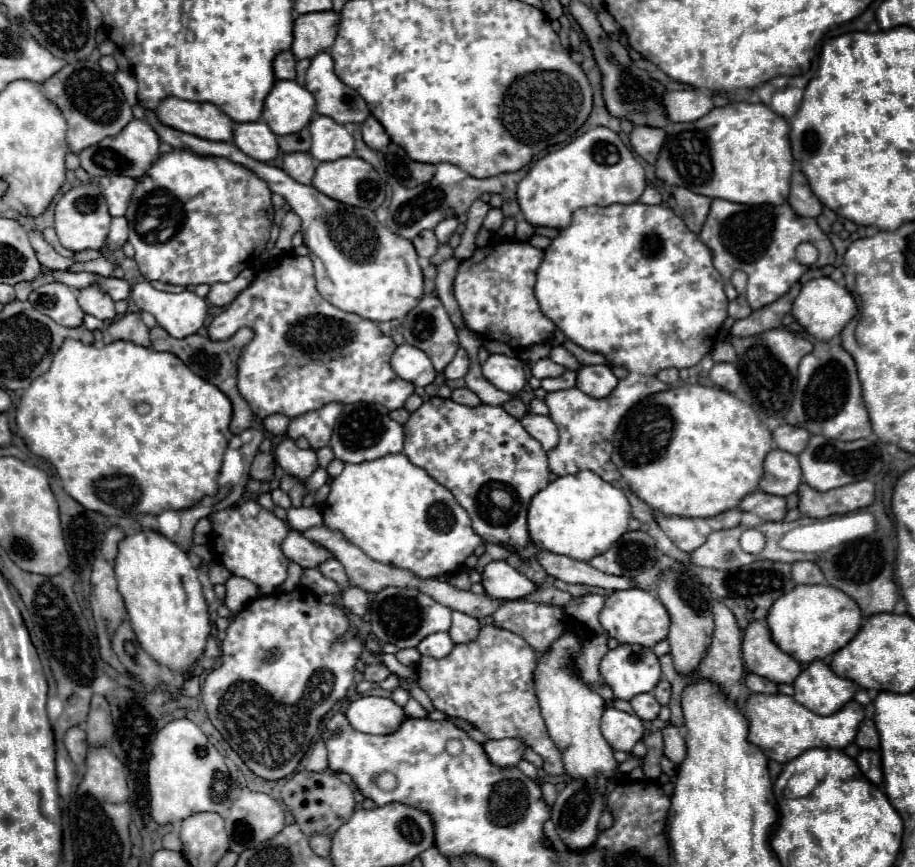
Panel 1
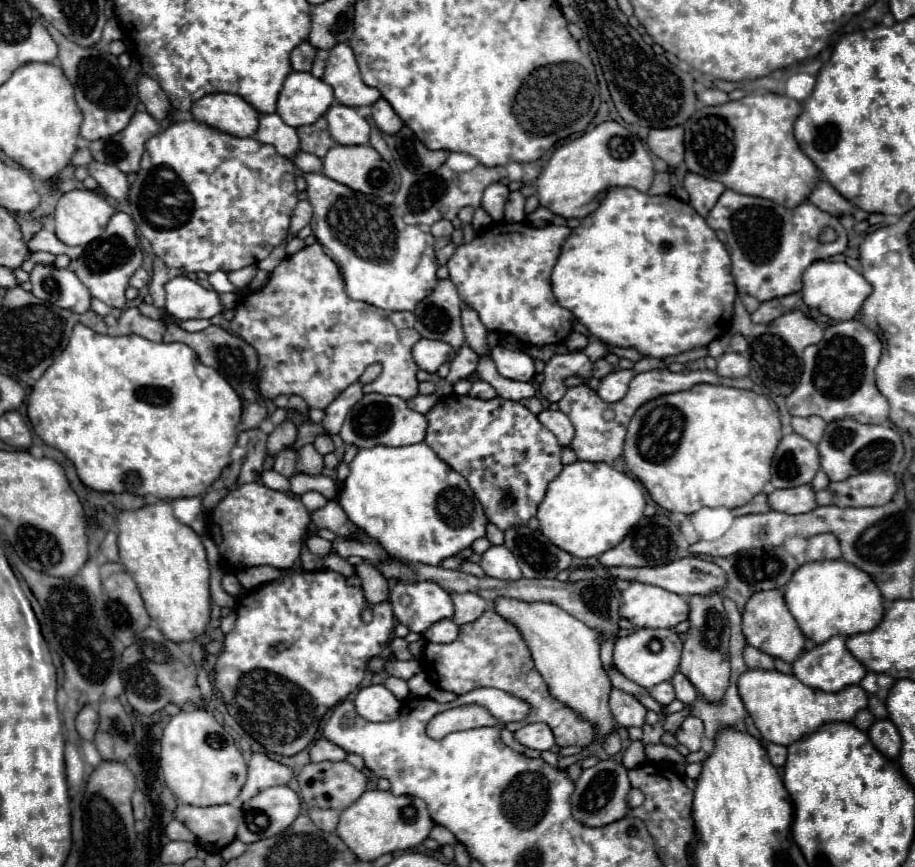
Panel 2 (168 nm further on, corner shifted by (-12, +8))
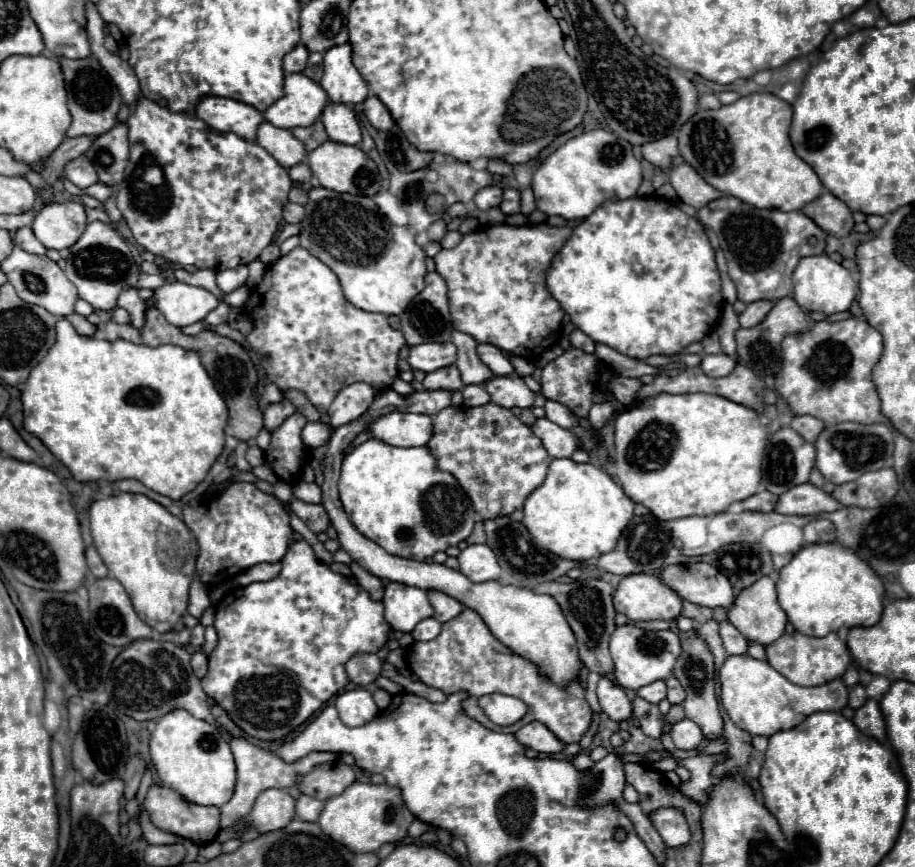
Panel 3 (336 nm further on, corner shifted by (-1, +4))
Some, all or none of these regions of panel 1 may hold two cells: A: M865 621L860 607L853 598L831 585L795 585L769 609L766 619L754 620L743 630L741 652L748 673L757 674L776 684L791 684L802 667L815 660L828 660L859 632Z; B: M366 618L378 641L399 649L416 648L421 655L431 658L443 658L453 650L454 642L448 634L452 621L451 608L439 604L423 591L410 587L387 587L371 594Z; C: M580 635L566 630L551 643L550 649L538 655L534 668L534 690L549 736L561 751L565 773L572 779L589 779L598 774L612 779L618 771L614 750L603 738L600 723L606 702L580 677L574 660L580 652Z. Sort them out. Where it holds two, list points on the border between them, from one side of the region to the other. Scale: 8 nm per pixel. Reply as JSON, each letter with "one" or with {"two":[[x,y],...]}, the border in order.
{"A":{"two":[[766,619],[772,639],[802,666]]},"B":{"two":[[447,632],[435,631],[430,633],[416,647]]},"C":"one"}

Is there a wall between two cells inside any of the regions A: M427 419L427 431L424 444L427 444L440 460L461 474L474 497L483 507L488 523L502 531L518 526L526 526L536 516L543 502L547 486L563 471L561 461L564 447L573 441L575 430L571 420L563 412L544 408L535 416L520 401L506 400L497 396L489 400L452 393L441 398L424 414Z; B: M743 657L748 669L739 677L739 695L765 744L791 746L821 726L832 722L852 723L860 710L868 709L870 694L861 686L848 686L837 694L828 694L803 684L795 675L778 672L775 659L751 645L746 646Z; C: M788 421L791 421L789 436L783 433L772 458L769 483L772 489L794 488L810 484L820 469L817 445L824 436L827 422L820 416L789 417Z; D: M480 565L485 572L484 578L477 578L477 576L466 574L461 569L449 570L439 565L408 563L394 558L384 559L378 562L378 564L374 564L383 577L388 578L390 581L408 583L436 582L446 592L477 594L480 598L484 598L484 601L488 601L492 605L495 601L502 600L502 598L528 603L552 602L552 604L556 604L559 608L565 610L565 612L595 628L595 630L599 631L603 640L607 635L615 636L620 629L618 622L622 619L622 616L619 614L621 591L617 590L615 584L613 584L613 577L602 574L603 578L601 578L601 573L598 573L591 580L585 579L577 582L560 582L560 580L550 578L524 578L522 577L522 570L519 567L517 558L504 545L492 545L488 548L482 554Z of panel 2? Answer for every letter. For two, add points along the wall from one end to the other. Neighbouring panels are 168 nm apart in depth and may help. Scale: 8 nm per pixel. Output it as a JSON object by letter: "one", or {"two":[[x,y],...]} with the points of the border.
{"A":{"two":[[537,416],[536,418],[563,447]]},"B":{"two":[[748,669],[762,669],[775,669]]},"C":{"two":[[789,431],[798,433],[816,445]]},"D":{"two":[[485,575],[503,580],[517,580],[522,577]]}}

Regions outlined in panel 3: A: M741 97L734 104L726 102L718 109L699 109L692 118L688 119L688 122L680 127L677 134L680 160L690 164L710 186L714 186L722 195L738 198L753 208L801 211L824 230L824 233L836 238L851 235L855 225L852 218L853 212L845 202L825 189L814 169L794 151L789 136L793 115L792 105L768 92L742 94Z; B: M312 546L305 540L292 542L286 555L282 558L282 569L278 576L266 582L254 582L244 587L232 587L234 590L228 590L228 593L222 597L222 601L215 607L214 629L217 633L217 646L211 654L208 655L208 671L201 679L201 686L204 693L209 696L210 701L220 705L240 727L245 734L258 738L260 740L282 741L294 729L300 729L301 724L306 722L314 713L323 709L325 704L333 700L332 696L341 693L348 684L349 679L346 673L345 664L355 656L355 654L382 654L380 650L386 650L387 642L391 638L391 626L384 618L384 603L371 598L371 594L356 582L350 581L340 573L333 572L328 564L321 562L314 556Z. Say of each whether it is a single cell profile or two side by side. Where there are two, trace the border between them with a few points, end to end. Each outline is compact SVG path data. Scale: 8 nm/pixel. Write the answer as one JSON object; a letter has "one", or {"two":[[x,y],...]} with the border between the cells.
{"A":{"two":[[826,190],[813,200],[800,210]]},"B":"one"}

